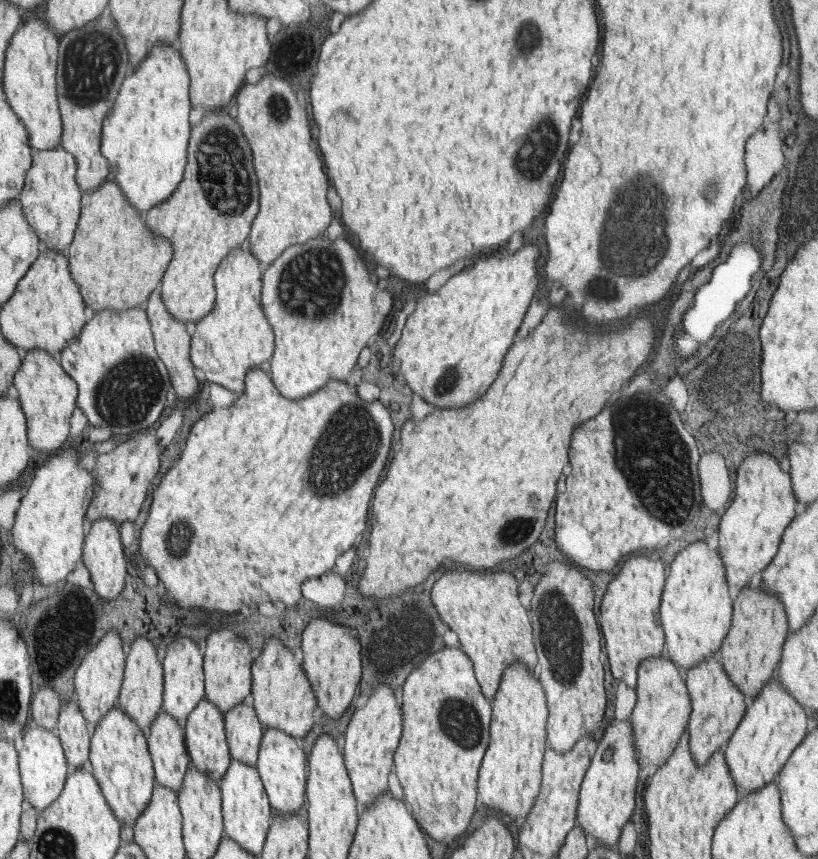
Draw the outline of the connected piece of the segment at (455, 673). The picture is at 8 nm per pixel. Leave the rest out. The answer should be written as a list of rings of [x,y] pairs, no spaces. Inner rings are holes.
[[[447,646],[432,653],[430,658],[424,659],[424,662],[408,675],[402,686],[402,738],[400,738],[396,754],[394,754],[394,772],[396,772],[396,776],[400,781],[404,793],[403,796],[406,798],[405,802],[416,816],[417,823],[426,829],[428,836],[438,842],[451,843],[456,838],[460,838],[468,830],[468,826],[472,822],[472,814],[476,810],[476,802],[478,802],[476,800],[476,778],[478,778],[480,762],[483,761],[482,756],[489,749],[490,714],[493,714],[493,710],[490,710],[490,704],[488,704],[490,700],[484,698],[484,696],[480,682],[477,678],[474,678],[473,661],[470,660],[469,656],[466,656],[466,653],[461,648],[448,648]]]

